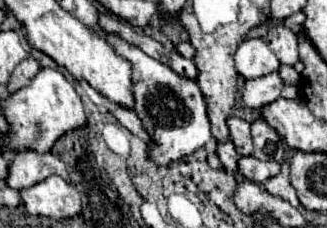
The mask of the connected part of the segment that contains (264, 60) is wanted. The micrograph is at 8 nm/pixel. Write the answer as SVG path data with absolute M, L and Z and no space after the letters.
M247 38L235 52L235 68L249 80L279 70L279 60L261 38Z

